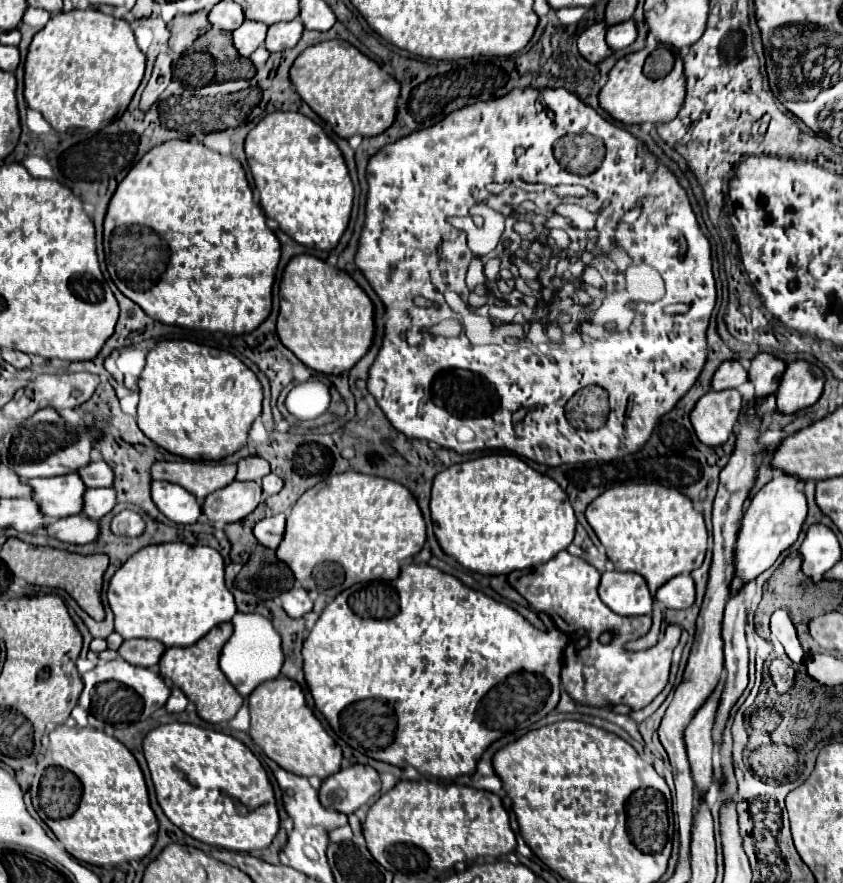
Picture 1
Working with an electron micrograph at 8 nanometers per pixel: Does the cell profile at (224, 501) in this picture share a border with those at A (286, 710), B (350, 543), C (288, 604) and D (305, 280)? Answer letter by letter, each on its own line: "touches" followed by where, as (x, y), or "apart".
A: apart
B: apart
C: apart
D: apart

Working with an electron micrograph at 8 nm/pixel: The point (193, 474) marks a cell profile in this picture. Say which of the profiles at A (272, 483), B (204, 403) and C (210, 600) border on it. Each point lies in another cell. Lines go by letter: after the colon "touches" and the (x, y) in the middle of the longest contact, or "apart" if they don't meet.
A: apart
B: touches (202, 460)
C: apart

